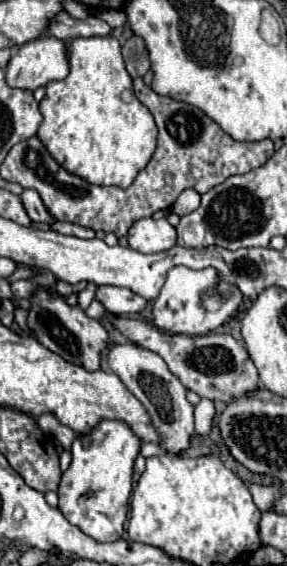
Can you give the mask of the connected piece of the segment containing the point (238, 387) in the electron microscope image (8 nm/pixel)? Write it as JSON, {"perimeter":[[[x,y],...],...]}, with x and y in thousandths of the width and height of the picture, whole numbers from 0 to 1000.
{"perimeter":[[[380,551],[366,558],[380,562],[387,576],[408,580],[456,608],[477,608],[505,618],[554,625],[575,636],[596,661],[610,661],[652,689],[686,693],[700,703],[735,703],[735,707],[798,714],[812,703],[847,700],[854,693],[875,693],[902,678],[895,650],[875,640],[854,611],[840,604],[826,604],[805,590],[749,587],[749,590],[714,590],[714,594],[645,594],[645,590],[568,587],[568,583],[512,572],[491,562],[477,562],[477,565],[422,562],[422,558],[380,555]]]}

